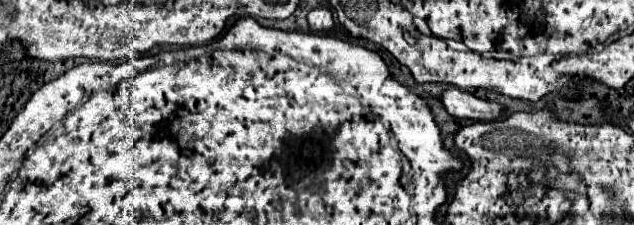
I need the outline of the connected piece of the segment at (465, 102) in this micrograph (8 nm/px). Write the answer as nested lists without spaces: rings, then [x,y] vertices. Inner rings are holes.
[[[449,88],[441,94],[441,104],[455,118],[471,118],[471,120],[495,120],[501,116],[503,106],[495,102],[485,102],[473,96],[471,92]]]

